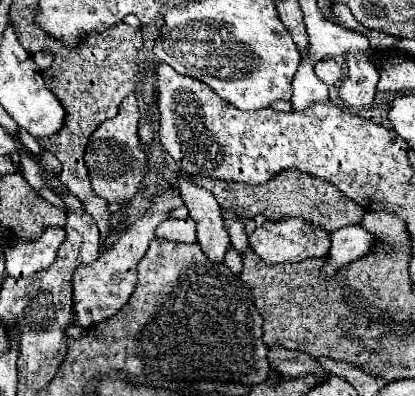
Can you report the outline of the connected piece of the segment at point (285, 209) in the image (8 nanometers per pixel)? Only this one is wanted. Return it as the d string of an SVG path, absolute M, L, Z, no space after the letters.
M285 170L259 186L235 184L235 182L213 180L213 178L195 178L195 176L193 176L193 182L197 186L207 188L215 196L221 208L235 210L235 214L239 214L241 218L243 216L253 218L257 214L265 214L267 220L279 220L285 216L301 216L309 220L313 226L347 226L347 224L359 224L365 212L351 198L343 196L341 190L337 190L331 182L315 178L301 170Z

